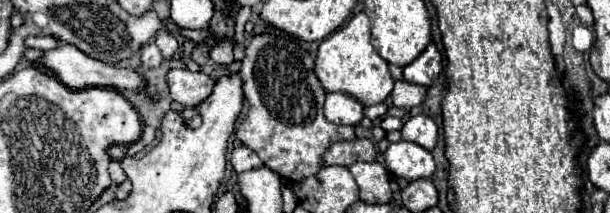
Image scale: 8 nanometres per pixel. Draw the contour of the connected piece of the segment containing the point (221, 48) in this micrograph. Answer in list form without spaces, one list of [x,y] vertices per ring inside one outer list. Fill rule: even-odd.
[[[220,40],[218,46],[212,48],[210,58],[218,64],[230,64],[234,62],[234,52],[232,52],[232,42],[230,40]]]

